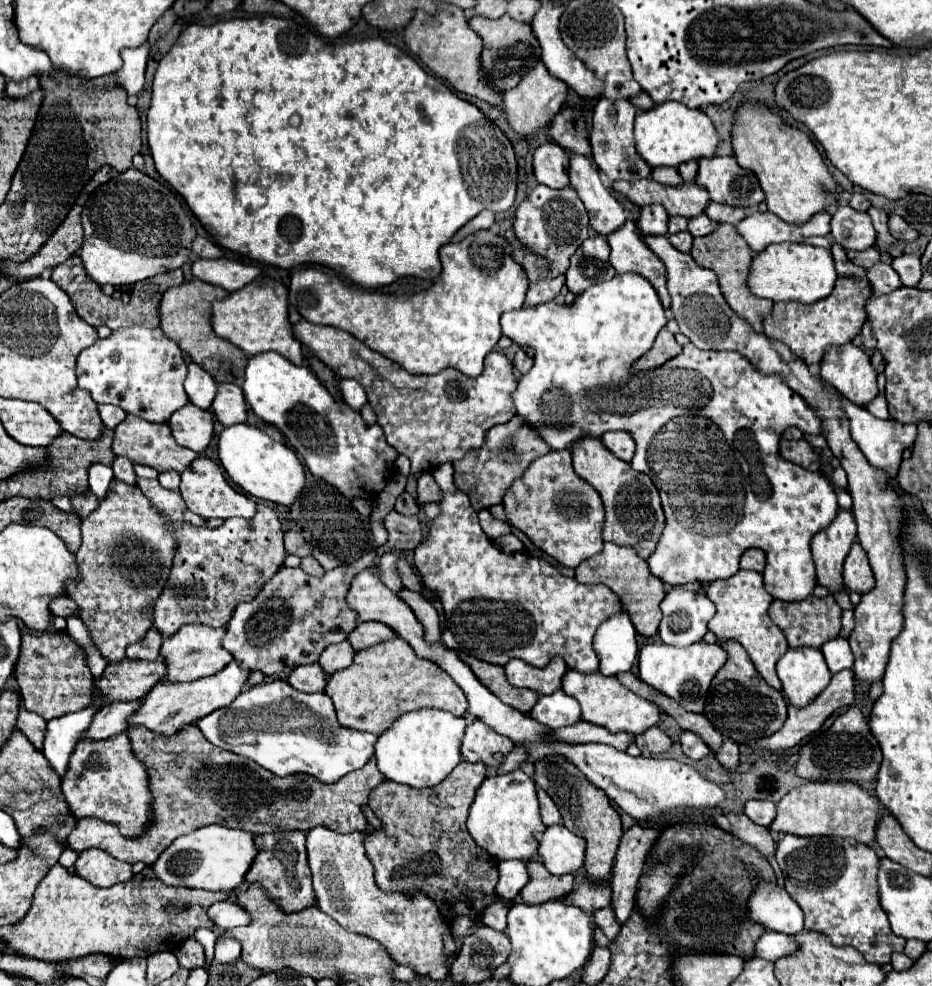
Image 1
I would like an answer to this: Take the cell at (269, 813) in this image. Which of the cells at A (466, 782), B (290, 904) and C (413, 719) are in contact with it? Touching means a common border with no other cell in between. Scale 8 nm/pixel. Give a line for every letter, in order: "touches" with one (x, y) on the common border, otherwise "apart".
A: touches (372, 790)
B: touches (282, 830)
C: touches (378, 768)

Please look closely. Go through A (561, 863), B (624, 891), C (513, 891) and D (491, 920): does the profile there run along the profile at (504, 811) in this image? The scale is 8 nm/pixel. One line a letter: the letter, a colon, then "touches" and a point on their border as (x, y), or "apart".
A: touches (537, 839)
B: apart
C: touches (513, 858)
D: apart

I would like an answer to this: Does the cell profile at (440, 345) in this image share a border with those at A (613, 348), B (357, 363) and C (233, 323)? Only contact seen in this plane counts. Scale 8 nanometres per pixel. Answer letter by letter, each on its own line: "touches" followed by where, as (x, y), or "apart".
A: touches (503, 313)
B: touches (394, 360)
C: touches (288, 296)

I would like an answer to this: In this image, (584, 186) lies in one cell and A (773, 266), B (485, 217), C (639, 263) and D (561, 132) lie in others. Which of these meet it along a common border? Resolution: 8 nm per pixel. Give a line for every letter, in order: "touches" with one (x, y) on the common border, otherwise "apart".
A: apart
B: apart
C: touches (617, 229)
D: touches (582, 155)

